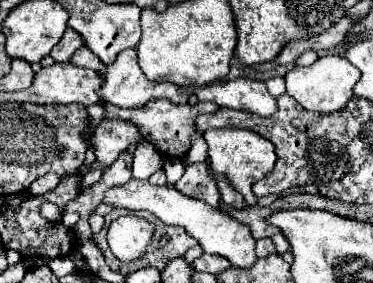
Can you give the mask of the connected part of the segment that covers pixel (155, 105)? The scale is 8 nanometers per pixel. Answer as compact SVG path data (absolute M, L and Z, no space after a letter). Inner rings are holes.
M166 99L150 101L150 103L136 107L136 109L120 109L120 107L114 107L110 103L102 103L102 101L100 101L100 105L104 107L104 119L114 119L112 115L116 115L118 119L134 121L136 127L140 127L140 131L144 131L144 135L148 135L160 147L160 153L164 157L176 157L176 159L184 157L190 149L190 135L196 129L196 117L202 115L202 113L216 113L220 109L214 103L174 105L174 103L168 103ZM112 111L116 111L116 113L112 113Z

